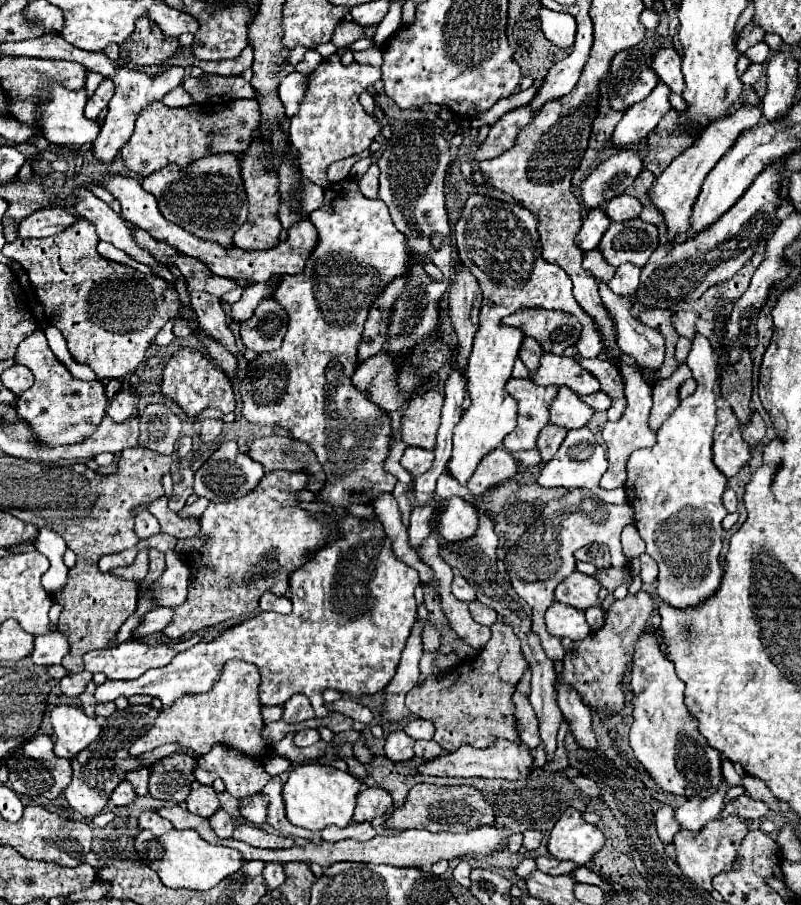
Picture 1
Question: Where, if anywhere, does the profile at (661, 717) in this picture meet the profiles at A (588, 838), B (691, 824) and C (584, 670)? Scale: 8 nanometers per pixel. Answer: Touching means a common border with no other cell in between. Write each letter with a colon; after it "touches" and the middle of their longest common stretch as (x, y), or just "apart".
A: apart
B: touches (707, 796)
C: touches (634, 648)

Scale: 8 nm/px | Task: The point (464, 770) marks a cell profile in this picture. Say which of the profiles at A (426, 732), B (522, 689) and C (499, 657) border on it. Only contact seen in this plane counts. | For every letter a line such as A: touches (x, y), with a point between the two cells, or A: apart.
A: apart
B: touches (527, 747)
C: touches (486, 747)

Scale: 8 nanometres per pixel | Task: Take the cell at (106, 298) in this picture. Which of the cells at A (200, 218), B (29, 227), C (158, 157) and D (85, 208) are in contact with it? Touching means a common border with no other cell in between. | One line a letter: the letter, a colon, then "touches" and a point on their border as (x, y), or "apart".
A: apart
B: touches (49, 236)
C: apart
D: touches (90, 222)

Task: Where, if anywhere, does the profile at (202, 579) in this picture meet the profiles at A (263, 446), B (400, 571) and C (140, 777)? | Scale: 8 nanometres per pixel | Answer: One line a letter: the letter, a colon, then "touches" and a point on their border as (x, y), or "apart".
A: touches (292, 471)
B: touches (304, 563)
C: apart

